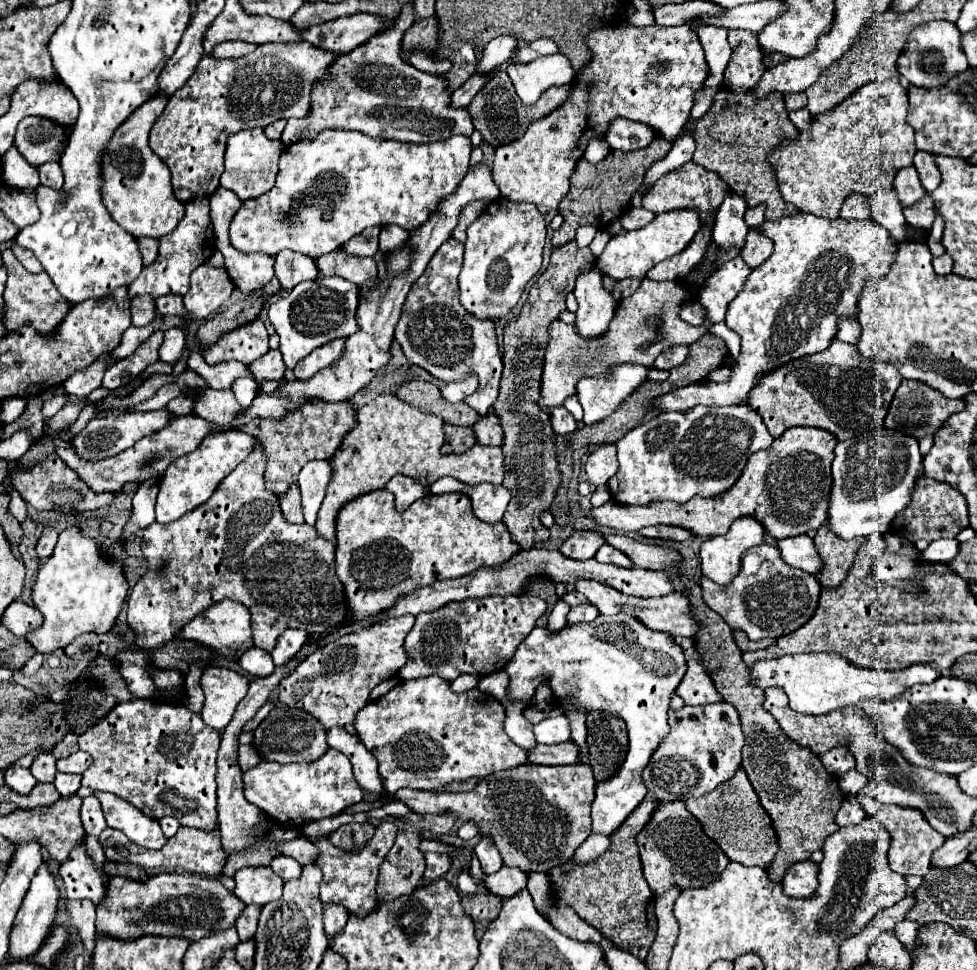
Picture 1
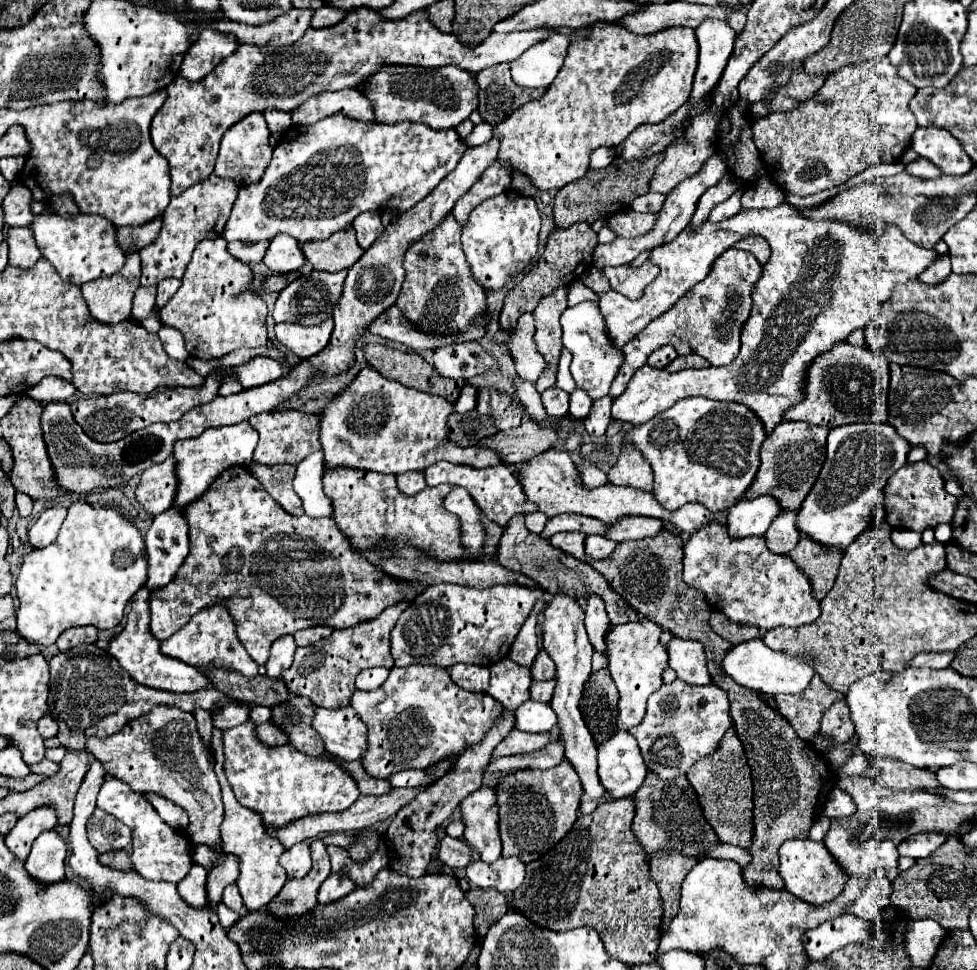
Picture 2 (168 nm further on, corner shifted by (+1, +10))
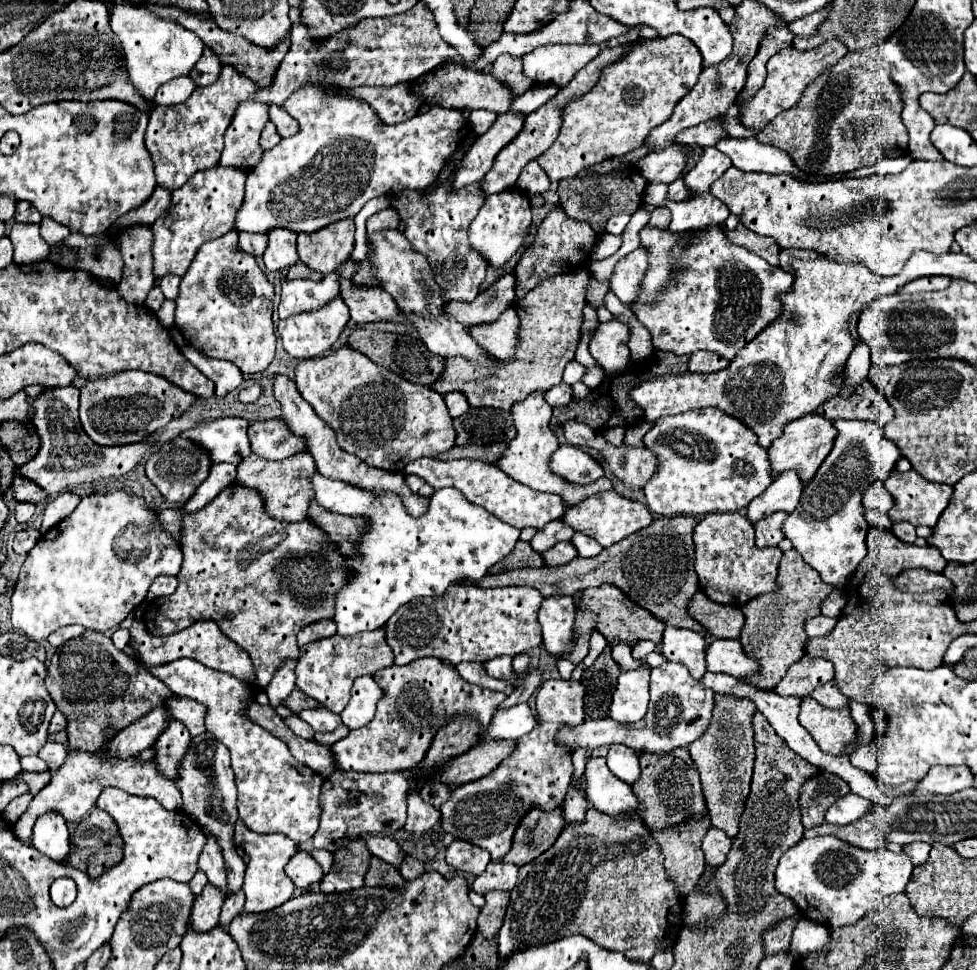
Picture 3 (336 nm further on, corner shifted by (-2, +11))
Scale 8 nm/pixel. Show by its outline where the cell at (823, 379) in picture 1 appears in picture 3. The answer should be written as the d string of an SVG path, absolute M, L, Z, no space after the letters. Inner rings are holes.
M866 378L864 384L856 390L856 394L852 398L836 396L836 398L832 398L832 402L824 402L824 406L820 406L820 410L816 410L816 414L824 416L828 420L836 420L836 418L872 420L872 422L884 426L892 420L894 410L888 404L888 400L876 390L876 386Z

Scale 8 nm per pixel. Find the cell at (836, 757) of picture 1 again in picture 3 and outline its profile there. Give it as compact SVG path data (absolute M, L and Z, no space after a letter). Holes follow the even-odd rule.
M830 680L826 682L824 686L818 686L814 688L814 692L810 694L814 700L818 700L822 706L828 706L828 708L838 708L838 706L848 706L848 698L838 690L836 682Z

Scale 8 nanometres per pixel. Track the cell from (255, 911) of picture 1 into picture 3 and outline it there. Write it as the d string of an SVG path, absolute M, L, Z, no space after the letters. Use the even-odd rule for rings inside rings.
M192 738L184 758L178 764L178 778L174 780L176 788L182 794L182 810L202 828L210 830L212 836L220 842L220 850L224 854L226 872L228 872L228 888L232 892L242 888L246 864L236 852L234 842L234 824L238 820L236 810L236 784L230 768L228 748L216 738Z

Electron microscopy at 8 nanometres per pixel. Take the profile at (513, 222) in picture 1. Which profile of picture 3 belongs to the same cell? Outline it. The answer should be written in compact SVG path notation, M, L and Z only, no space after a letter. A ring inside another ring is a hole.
M510 188L510 190L504 190L500 194L492 194L486 198L486 204L480 208L478 216L470 224L470 230L468 230L470 244L474 246L474 250L484 254L488 264L500 268L522 246L524 238L528 236L530 222L532 222L530 200L522 190Z

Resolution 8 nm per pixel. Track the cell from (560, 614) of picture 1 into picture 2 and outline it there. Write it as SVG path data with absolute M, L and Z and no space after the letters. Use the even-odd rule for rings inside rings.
M545 649L539 651L531 665L531 677L533 681L551 681L553 679L553 661Z

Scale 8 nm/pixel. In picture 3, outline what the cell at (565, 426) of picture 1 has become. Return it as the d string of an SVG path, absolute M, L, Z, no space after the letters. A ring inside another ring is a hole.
M560 382L558 386L554 386L552 390L544 392L544 398L550 406L564 406L572 400L572 388L566 382Z

